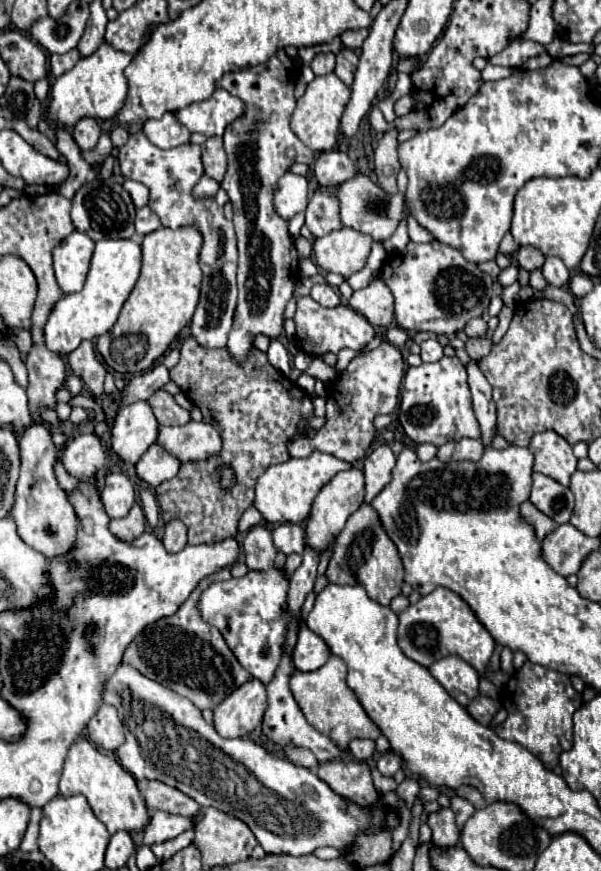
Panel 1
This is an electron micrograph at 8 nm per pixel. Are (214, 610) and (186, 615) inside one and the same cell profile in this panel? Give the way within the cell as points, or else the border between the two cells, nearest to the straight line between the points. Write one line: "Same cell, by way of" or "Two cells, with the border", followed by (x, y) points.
Two cells, with the border (233, 578), (227, 581), (212, 583), (202, 593), (197, 606), (200, 608), (202, 617), (220, 631), (228, 647), (240, 662), (240, 665), (253, 678)

